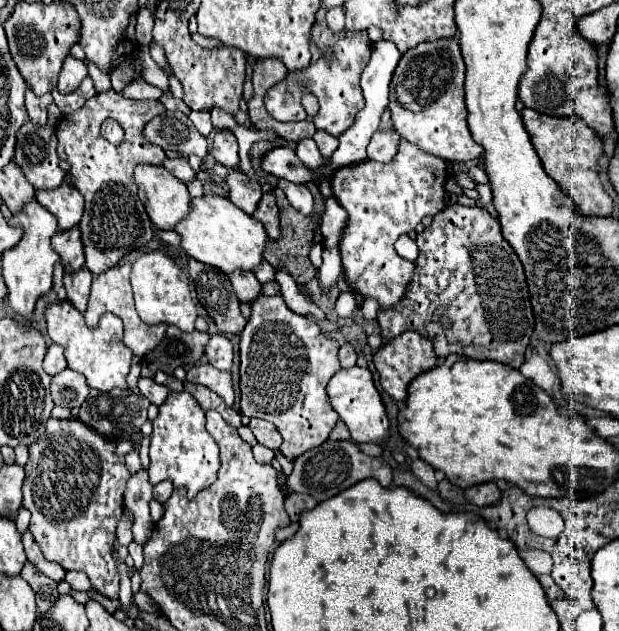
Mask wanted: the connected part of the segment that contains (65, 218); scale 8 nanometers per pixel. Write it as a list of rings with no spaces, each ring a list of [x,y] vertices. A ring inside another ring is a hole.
[[[64,183],[58,189],[40,189],[36,191],[36,199],[42,207],[56,215],[62,231],[80,223],[84,213],[84,197],[74,185]]]

